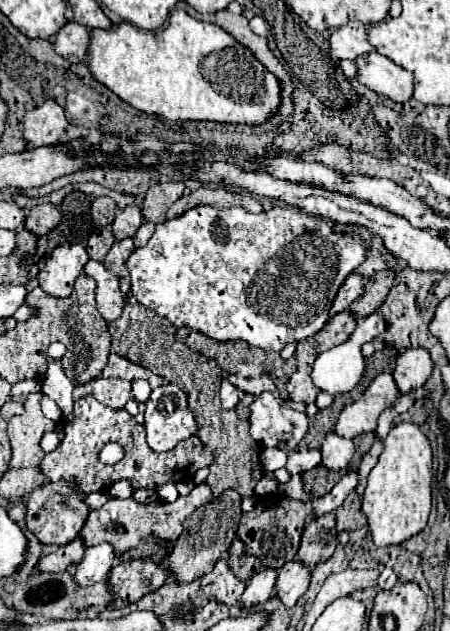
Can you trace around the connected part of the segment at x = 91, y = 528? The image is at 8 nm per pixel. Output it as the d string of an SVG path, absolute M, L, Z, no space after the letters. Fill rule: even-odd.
M199 483L195 485L195 489L189 495L179 495L175 503L163 503L163 501L151 501L147 505L139 505L139 501L135 499L109 499L99 511L91 511L89 519L83 527L83 541L87 547L91 545L99 545L99 543L111 543L115 547L115 553L125 553L133 547L137 547L137 543L155 533L161 539L169 539L175 541L181 531L183 531L183 521L187 515L191 515L197 507L205 505L207 501L211 501L211 489L207 483ZM111 525L117 525L117 529L111 529Z

